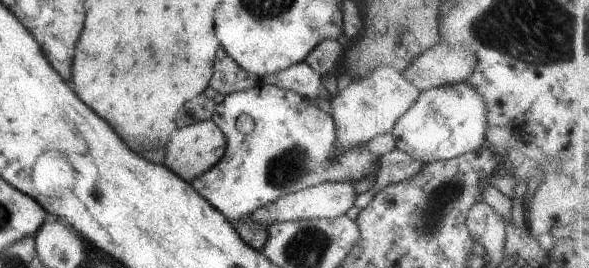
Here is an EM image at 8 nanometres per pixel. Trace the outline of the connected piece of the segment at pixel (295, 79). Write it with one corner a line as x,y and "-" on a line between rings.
304,61
291,65
287,69
261,77
260,83
273,84
284,90
297,92
301,97
313,100
325,97
330,101
331,95
321,83
322,77

